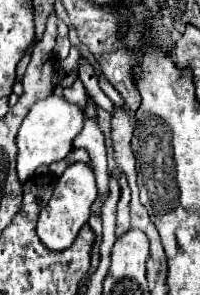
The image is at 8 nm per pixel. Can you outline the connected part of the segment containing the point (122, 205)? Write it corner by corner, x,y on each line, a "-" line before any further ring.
125,175
119,177
119,185
121,185
121,199
117,203
117,237
121,237
123,233
127,233
131,229
131,225
129,225
129,199
131,199
131,191
129,191
127,181
125,181

